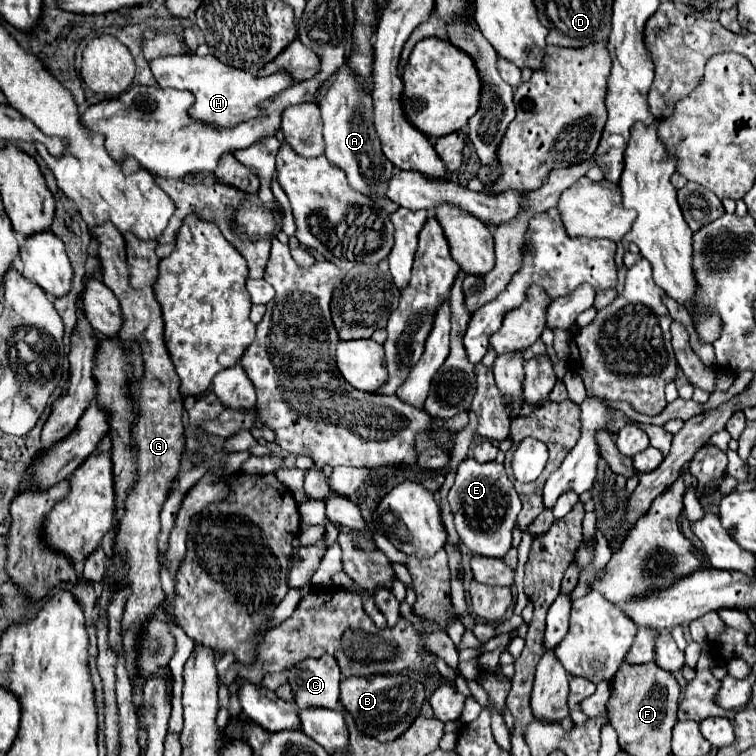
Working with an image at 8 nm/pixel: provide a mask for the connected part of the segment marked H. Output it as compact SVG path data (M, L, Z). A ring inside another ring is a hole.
M195 53L165 55L165 57L157 57L157 59L149 61L149 67L161 89L173 87L173 89L181 89L181 91L185 91L185 89L191 91L195 95L195 103L189 107L189 115L195 121L201 121L201 125L213 125L217 129L233 127L241 121L263 115L263 111L259 109L259 103L293 85L291 77L287 73L253 77L247 71L223 65L221 61L217 61L211 55L207 55L207 57L199 57Z

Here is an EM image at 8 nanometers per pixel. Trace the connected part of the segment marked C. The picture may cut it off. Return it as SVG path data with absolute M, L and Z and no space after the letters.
M331 655L319 659L305 659L289 669L289 685L299 709L325 707L335 709L339 705L341 671Z

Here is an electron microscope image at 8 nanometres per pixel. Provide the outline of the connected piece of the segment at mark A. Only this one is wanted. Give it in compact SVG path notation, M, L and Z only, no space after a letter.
M341 65L329 91L319 101L323 115L323 135L325 135L325 155L327 159L345 171L349 185L361 193L379 193L385 195L385 187L389 177L393 175L393 165L381 151L381 143L373 129L373 102L369 93L361 93L361 85L357 85L357 77L353 77L353 69L349 65Z

